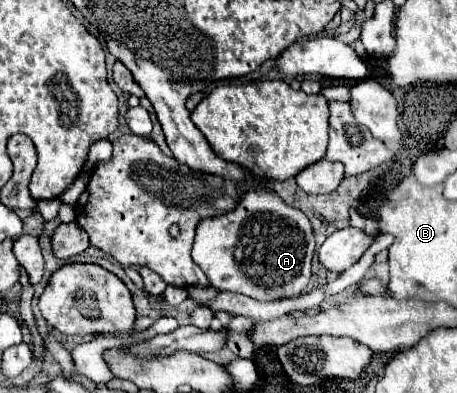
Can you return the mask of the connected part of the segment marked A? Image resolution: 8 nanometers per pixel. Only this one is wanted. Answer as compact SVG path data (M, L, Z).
M256 188L246 192L232 212L216 218L202 218L196 228L192 246L192 260L202 268L210 284L218 292L240 292L256 300L282 300L300 296L310 282L310 268L314 256L314 232L304 212L290 208L274 190Z

